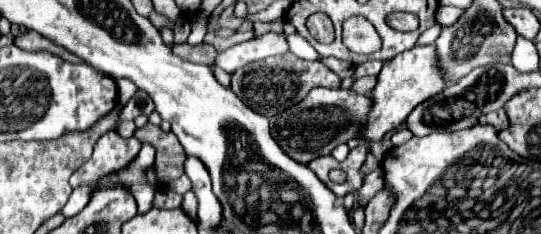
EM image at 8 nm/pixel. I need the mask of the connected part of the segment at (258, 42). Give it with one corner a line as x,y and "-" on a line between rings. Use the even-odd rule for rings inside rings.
265,32
263,36
251,38
247,42
241,42
237,46
221,52
217,56
215,64
219,68
223,68
225,72
235,72
249,62
263,60
263,58
275,56
275,54
287,54
287,52
289,52
289,44
287,44
287,36
283,32

